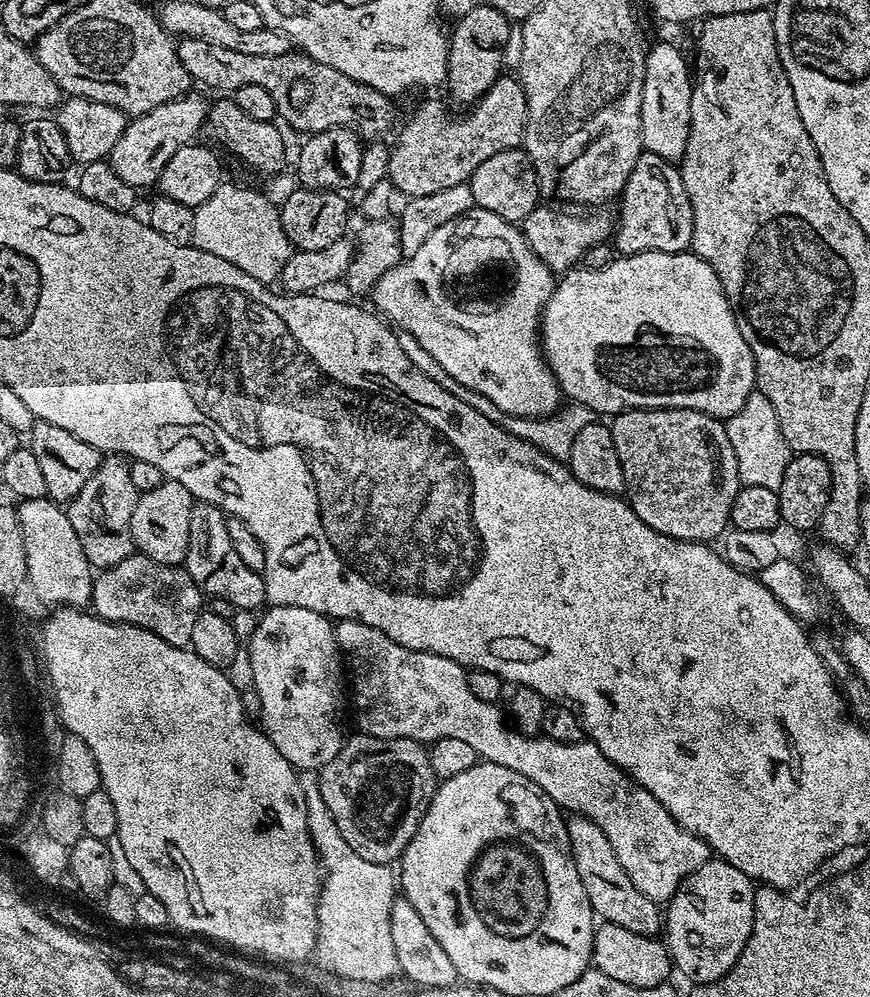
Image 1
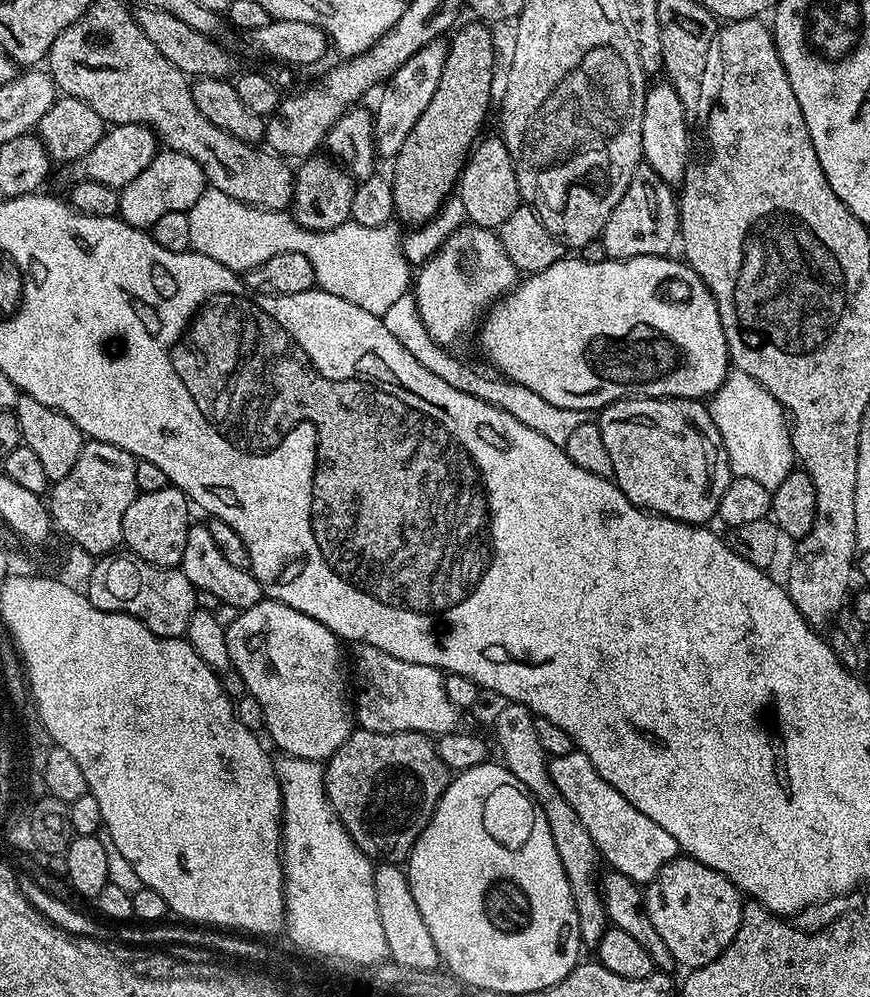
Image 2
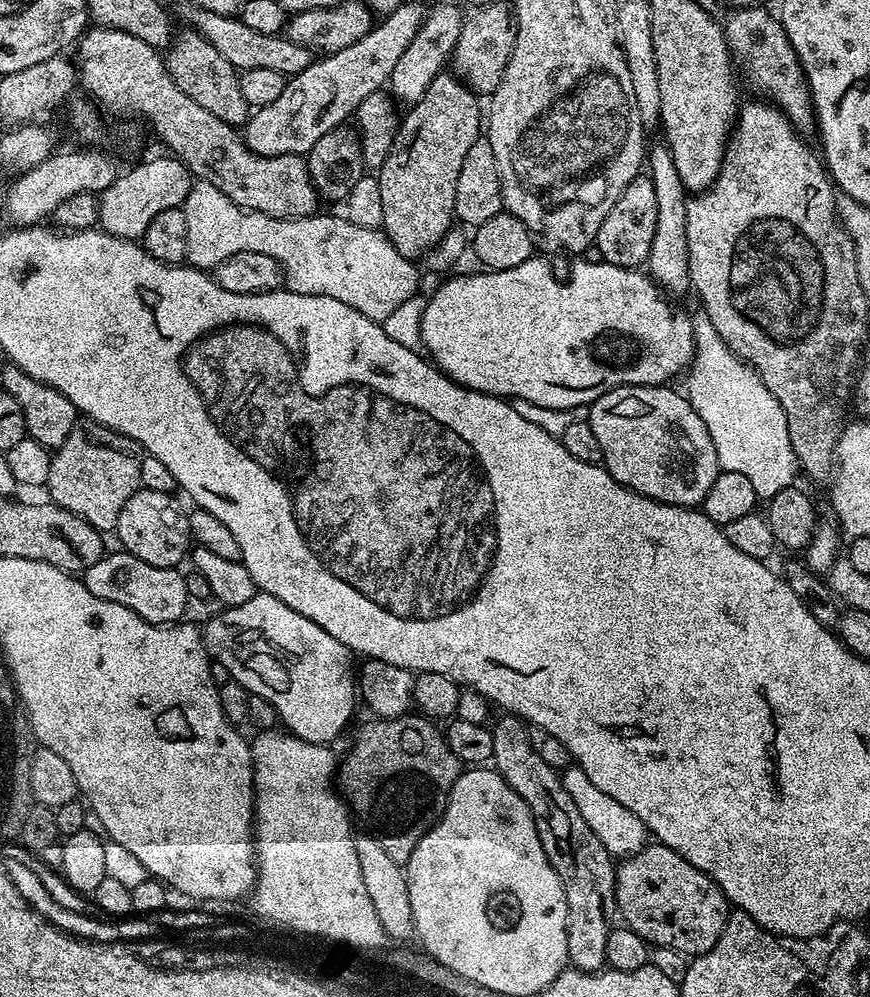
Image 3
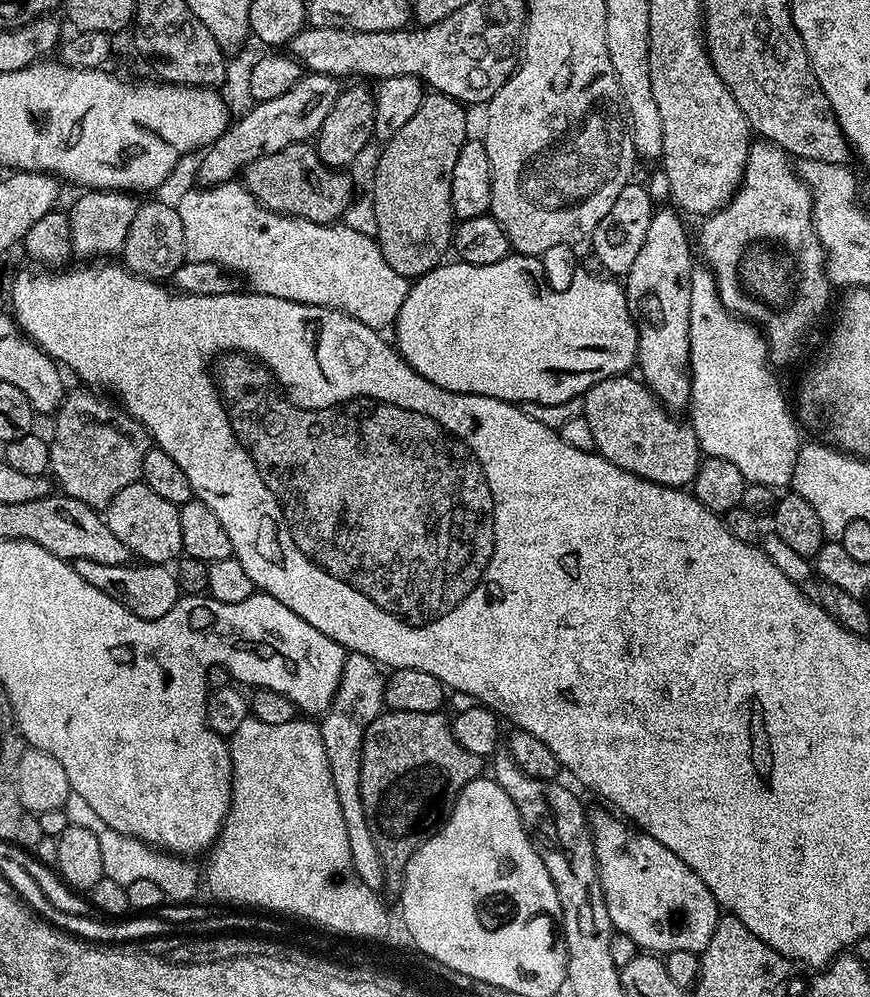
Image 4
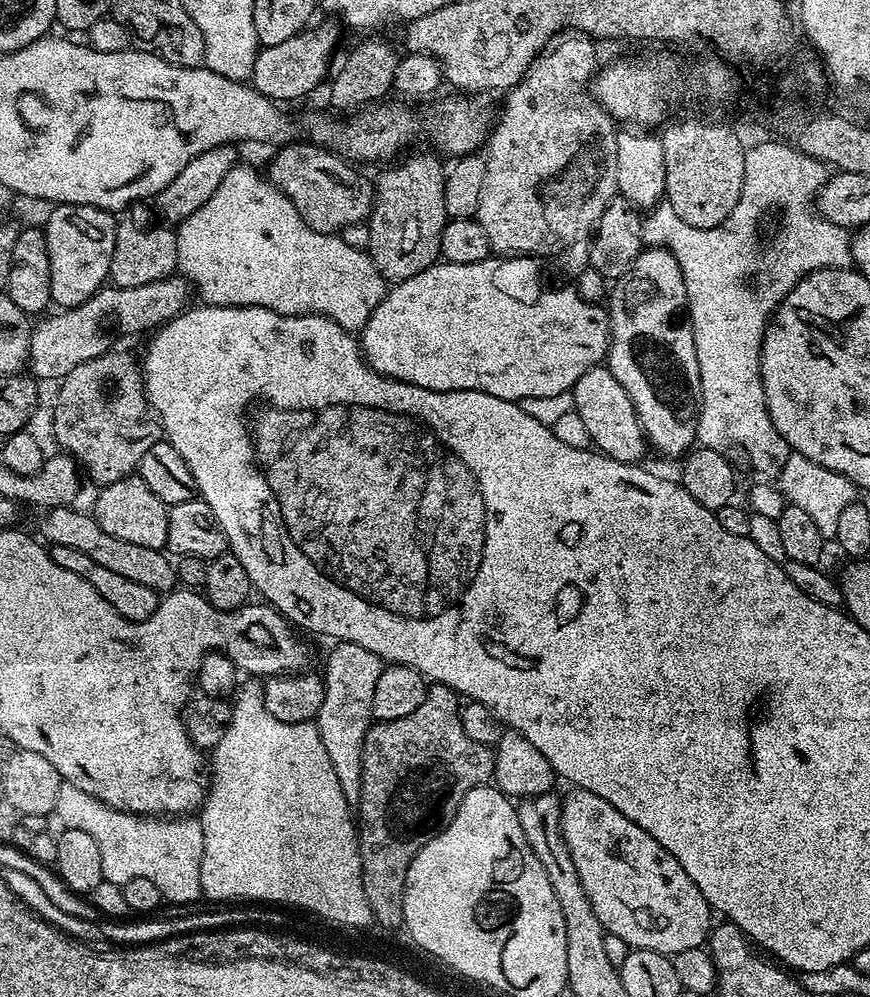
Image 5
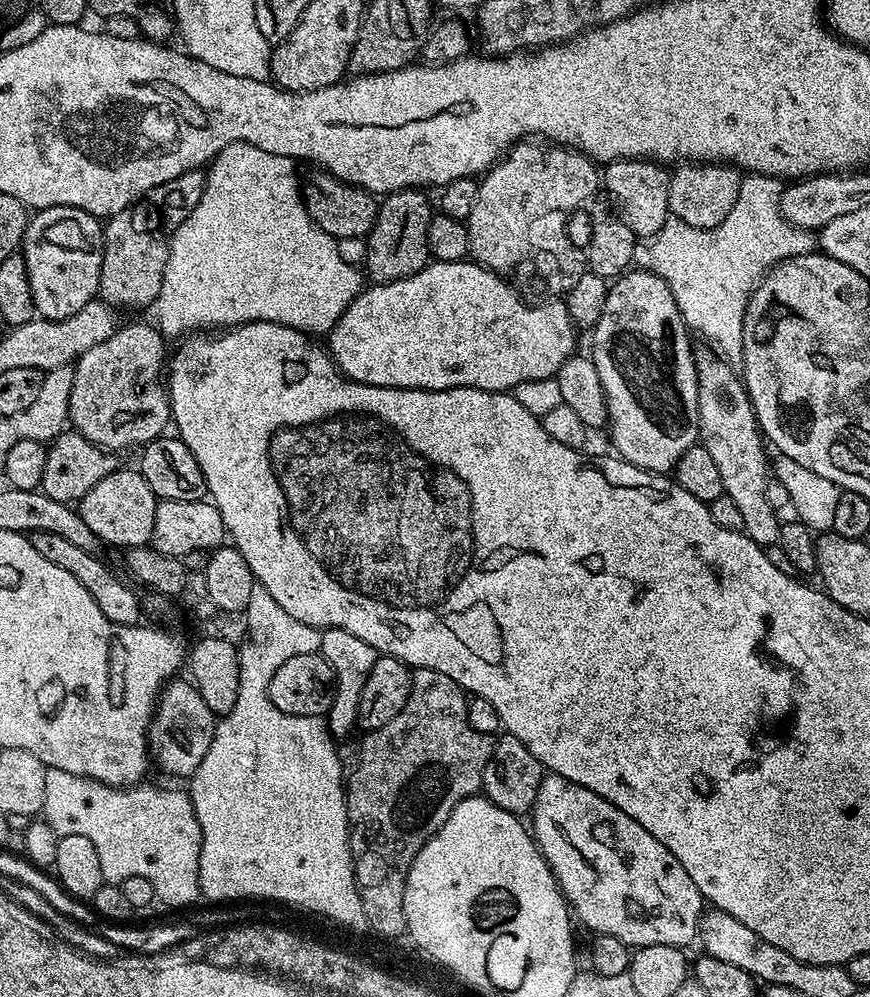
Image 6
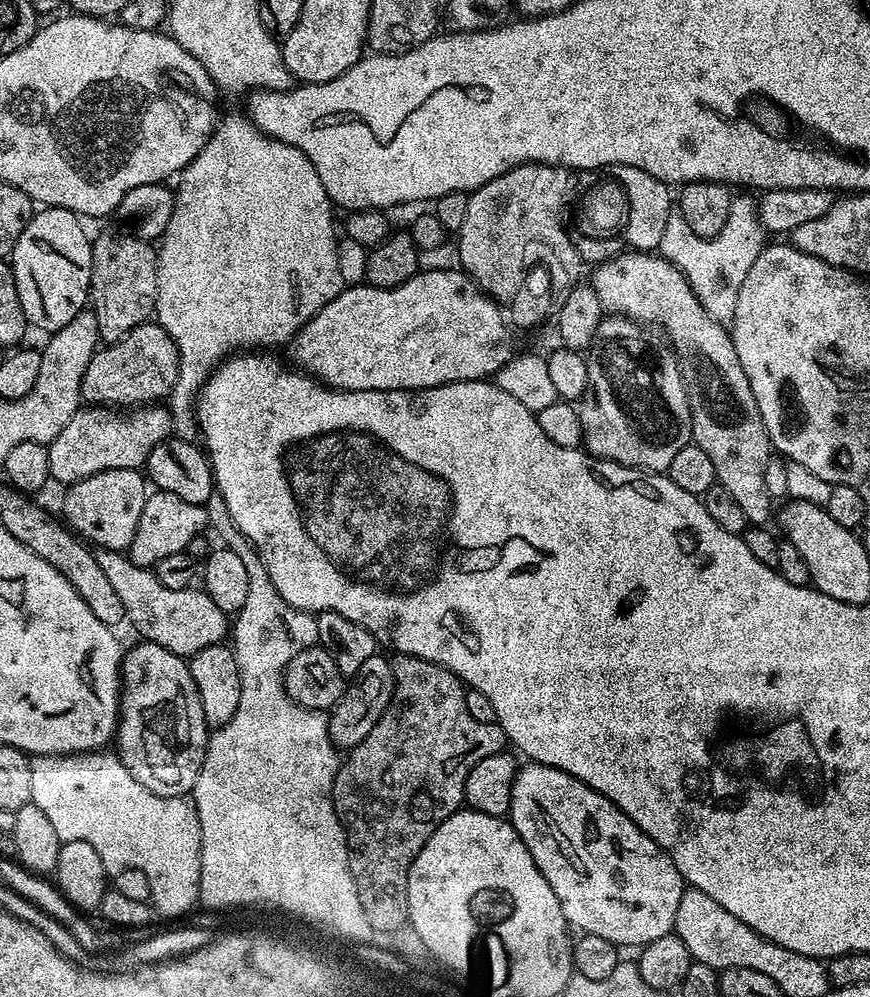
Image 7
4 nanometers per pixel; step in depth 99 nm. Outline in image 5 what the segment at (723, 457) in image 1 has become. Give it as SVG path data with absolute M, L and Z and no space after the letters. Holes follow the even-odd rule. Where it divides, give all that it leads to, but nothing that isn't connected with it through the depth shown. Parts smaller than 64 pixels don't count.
M597 366L586 370L586 374L582 374L582 378L578 378L578 382L572 387L571 393L573 409L583 419L591 443L599 451L603 452L605 456L609 456L611 460L617 460L623 464L635 464L643 461L646 437L638 414L634 410L634 402L630 402L630 394L626 394L626 390L622 390L622 382L618 382L618 378L614 378L614 374L610 374L607 366Z

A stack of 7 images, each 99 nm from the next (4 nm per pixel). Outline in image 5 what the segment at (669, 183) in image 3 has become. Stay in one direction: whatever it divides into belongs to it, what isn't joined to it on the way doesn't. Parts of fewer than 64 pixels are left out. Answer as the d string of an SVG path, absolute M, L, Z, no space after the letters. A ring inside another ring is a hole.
M645 247L641 251L640 256L630 266L630 270L626 270L626 274L615 281L613 290L610 292L610 299L607 301L608 310L608 354L606 357L606 366L610 370L610 374L614 374L614 378L618 378L618 382L622 382L622 390L626 390L626 394L630 394L630 402L634 402L634 410L640 419L640 425L644 431L647 443L652 444L664 456L683 457L697 443L696 427L699 422L700 414L700 382L698 374L698 354L694 350L694 334L692 333L692 325L688 322L688 317L684 311L688 303L686 298L686 282L682 282L682 270L678 266L678 258L674 258L672 252L667 252L665 248Z

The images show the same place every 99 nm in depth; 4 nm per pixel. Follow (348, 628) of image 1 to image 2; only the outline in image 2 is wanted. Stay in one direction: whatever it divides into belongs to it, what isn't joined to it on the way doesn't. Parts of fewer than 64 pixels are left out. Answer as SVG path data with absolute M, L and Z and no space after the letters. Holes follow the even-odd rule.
M357 643L356 680L354 676L354 720L365 732L423 732L424 735L437 737L443 732L457 731L461 713L446 698L444 685L445 673L434 666L422 666L418 662L402 662L378 646ZM573 750L570 754L551 757L548 761L548 773L558 786L562 798L574 806L574 814L582 818L582 826L586 826L590 838L594 838L594 846L600 851L601 857L605 861L612 863L611 867L625 875L633 883L644 886L648 881L660 873L662 868L670 861L677 859L681 855L678 842L670 838L667 830L662 830L654 818L646 818L642 810L638 810L582 754L579 750Z

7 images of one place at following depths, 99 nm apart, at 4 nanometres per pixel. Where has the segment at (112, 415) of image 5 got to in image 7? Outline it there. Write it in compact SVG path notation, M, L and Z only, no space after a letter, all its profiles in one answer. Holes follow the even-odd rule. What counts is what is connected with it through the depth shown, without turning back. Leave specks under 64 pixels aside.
M139 324L115 344L104 344L96 349L90 366L86 366L86 374L82 374L80 399L85 405L107 406L113 410L132 410L163 401L171 396L178 382L179 361L174 338L170 338L160 324Z

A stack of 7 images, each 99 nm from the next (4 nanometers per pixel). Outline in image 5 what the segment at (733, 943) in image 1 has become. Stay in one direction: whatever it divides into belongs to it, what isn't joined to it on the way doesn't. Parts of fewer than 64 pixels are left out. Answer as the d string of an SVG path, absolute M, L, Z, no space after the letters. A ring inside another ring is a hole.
M572 788L569 793L560 805L560 835L564 837L574 868L578 870L578 878L582 878L582 890L586 898L590 898L590 906L594 914L598 914L598 922L605 933L622 938L629 949L654 950L669 958L677 952L701 947L714 927L714 910L706 898L702 898L702 890L694 886L678 858L654 842L646 830L614 810L606 798L598 798L598 794L590 794L590 790L581 788Z

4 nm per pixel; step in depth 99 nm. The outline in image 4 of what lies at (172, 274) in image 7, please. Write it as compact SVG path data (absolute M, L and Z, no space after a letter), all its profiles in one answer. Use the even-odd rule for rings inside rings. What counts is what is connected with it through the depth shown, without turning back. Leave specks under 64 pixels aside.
M240 182L214 184L197 187L197 192L188 192L174 206L182 218L182 230L186 234L186 256L188 260L205 260L221 264L237 277L248 279L247 287L264 296L286 298L303 304L326 306L346 313L350 318L377 330L391 325L406 302L410 287L409 277L398 274L386 258L382 258L380 245L371 236L363 236L350 230L341 222L315 224L272 212L261 204Z

